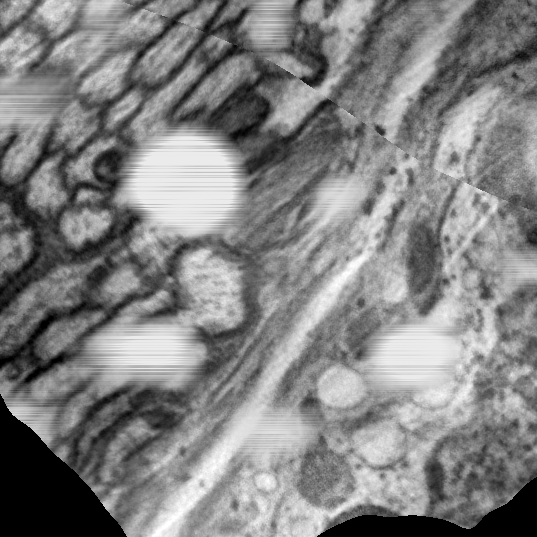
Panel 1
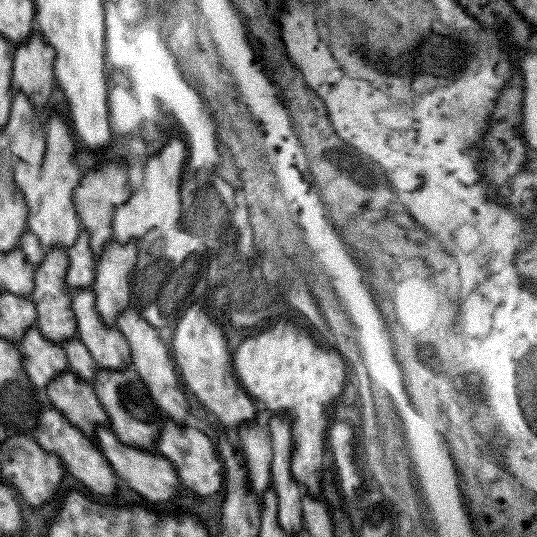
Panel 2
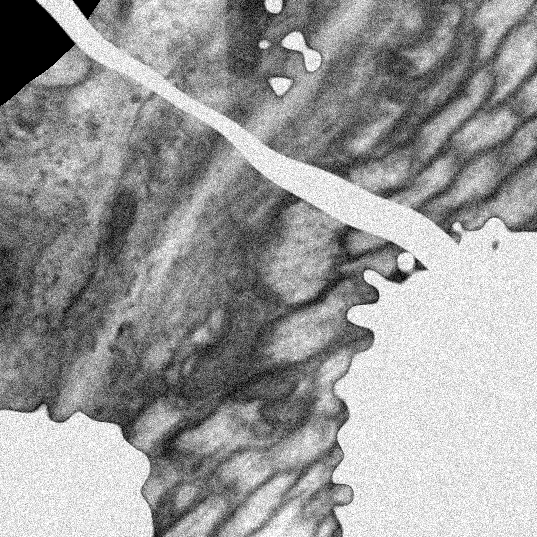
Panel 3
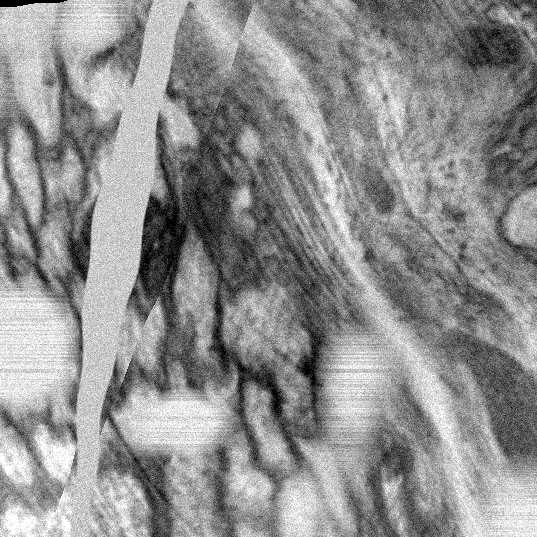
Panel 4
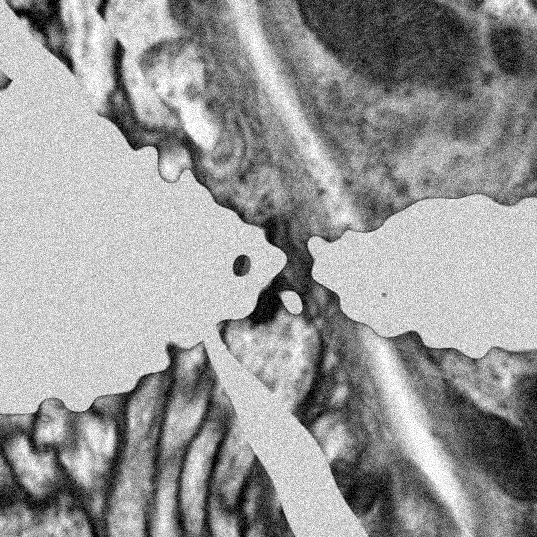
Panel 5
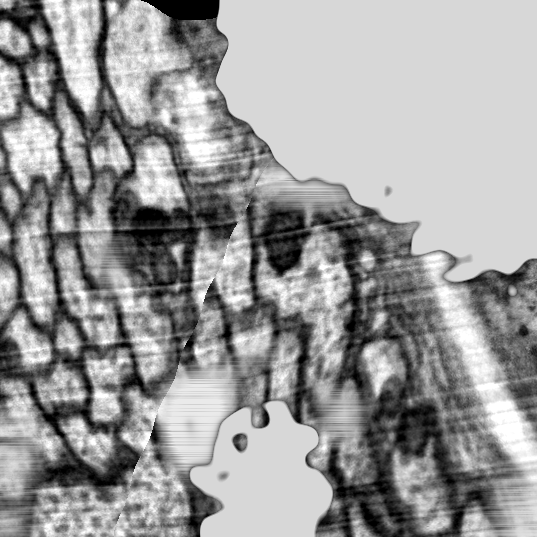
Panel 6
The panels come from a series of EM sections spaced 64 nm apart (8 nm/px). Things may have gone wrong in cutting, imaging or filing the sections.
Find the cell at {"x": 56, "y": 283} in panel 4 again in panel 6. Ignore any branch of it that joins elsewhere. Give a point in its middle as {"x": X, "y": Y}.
{"x": 94, "y": 225}

